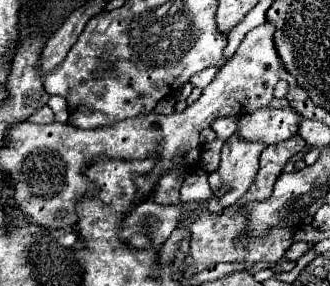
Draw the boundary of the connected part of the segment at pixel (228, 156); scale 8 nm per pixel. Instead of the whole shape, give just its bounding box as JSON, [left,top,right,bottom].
[209,135,265,205]

